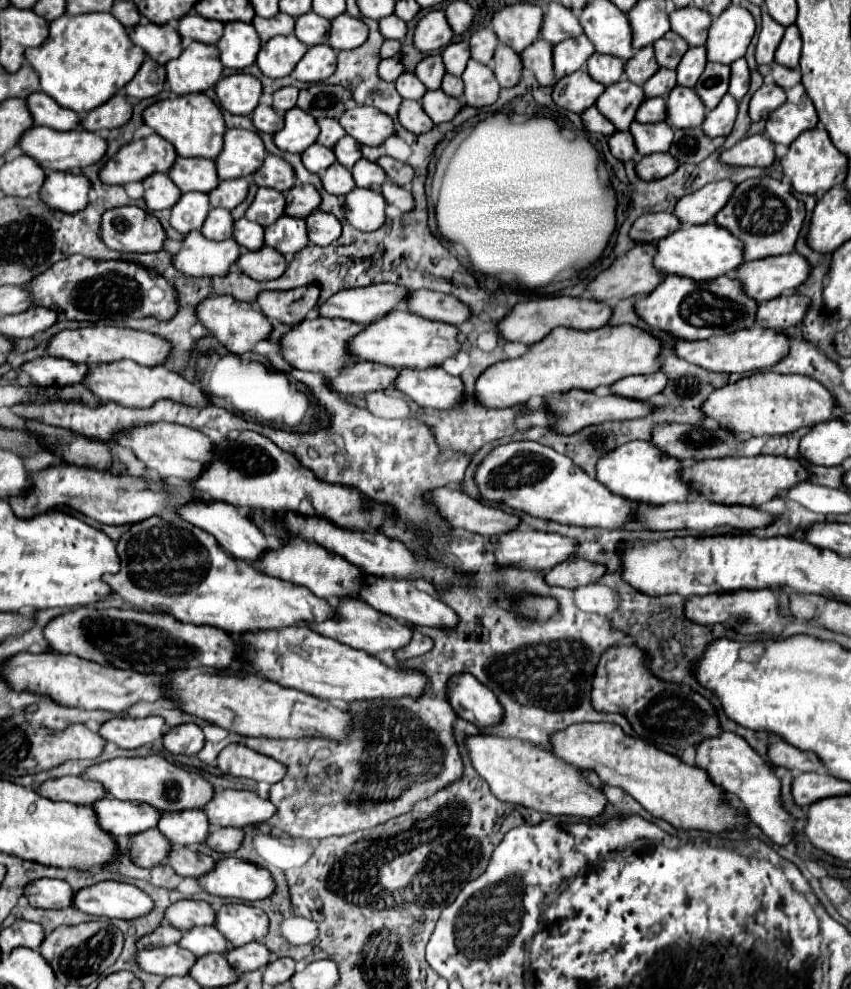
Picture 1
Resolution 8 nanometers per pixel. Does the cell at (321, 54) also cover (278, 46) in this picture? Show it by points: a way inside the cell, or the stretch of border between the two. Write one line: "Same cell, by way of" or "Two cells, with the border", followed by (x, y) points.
Two cells, with the border (292, 74), (292, 72), (295, 70), (295, 67), (297, 66), (297, 63), (301, 61), (301, 59), (304, 57), (304, 54), (310, 48)

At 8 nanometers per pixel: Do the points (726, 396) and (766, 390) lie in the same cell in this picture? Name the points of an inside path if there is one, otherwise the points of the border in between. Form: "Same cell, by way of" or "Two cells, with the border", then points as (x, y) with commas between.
Same cell, by way of (749, 395)

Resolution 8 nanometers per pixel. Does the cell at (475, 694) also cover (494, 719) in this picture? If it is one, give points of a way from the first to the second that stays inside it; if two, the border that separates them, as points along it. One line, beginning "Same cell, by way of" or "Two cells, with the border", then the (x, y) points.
Same cell, by way of (482, 708)

